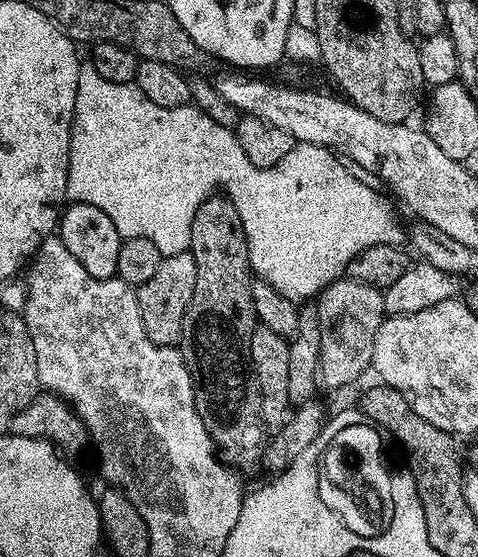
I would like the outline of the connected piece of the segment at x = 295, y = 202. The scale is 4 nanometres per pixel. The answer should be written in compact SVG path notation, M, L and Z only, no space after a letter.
M90 62L79 65L66 199L105 210L120 237L149 238L164 257L177 254L175 228L190 226L199 201L218 190L233 202L241 218L252 273L269 282L277 294L285 294L285 298L296 302L314 301L328 284L344 275L347 263L369 250L369 246L404 243L405 228L399 225L390 206L371 189L380 184L373 170L365 170L365 166L357 166L357 162L349 159L342 160L330 148L316 144L292 143L289 154L285 154L276 167L259 168L245 158L245 150L241 150L234 131L213 122L203 109L190 103L172 108L157 106L157 102L149 102L134 83L106 80Z

